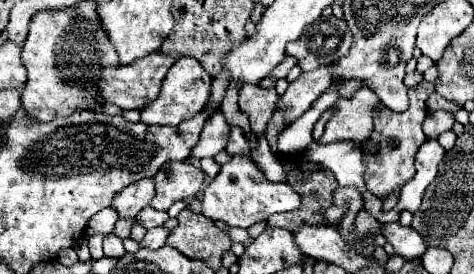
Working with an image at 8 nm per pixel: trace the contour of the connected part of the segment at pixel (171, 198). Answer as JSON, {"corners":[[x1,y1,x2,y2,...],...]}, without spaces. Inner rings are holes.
{"corners":[[167,162,153,180,157,194,151,200,151,206,155,210,167,210,177,200,195,198,205,184,205,174,187,162]]}

